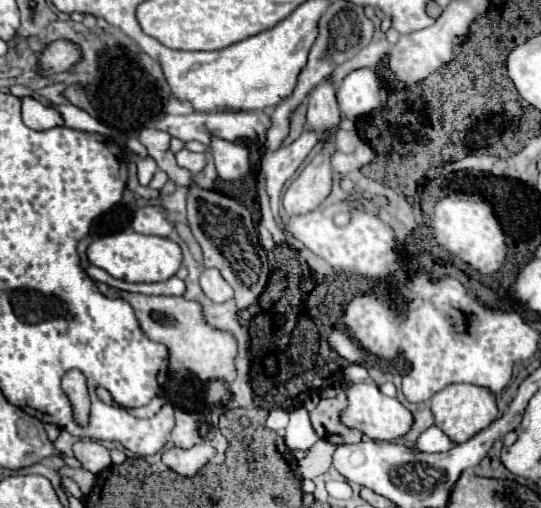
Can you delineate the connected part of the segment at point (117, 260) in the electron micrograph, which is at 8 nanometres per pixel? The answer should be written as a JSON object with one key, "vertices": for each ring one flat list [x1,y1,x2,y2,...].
{"vertices":[[124,230,104,238,96,238,86,250,88,262,106,270,112,278,126,282,162,282,174,276,182,264,182,252,176,242,160,236,142,236,134,230]]}

